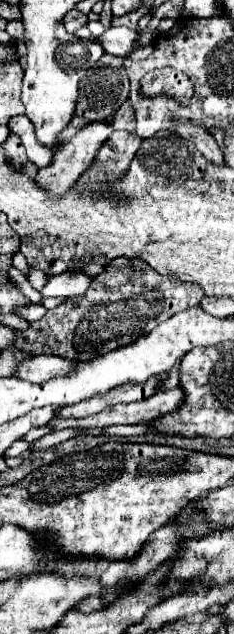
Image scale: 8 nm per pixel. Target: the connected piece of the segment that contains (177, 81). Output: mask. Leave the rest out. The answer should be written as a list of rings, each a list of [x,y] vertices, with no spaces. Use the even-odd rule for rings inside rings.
[[[154,69],[140,81],[140,91],[146,95],[170,95],[180,103],[188,103],[192,97],[190,79],[176,69]]]

